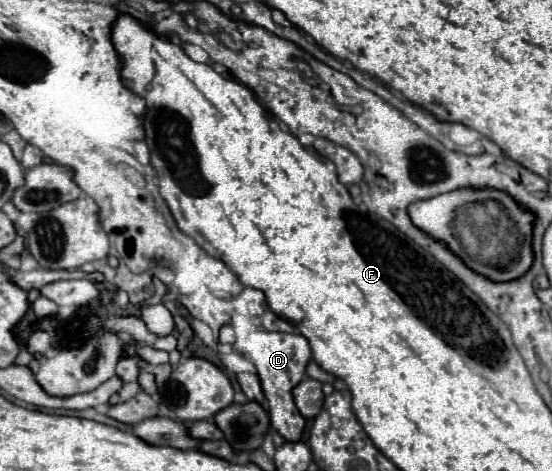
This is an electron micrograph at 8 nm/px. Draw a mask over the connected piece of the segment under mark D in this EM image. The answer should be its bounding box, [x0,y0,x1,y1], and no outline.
[234,330,310,442]

